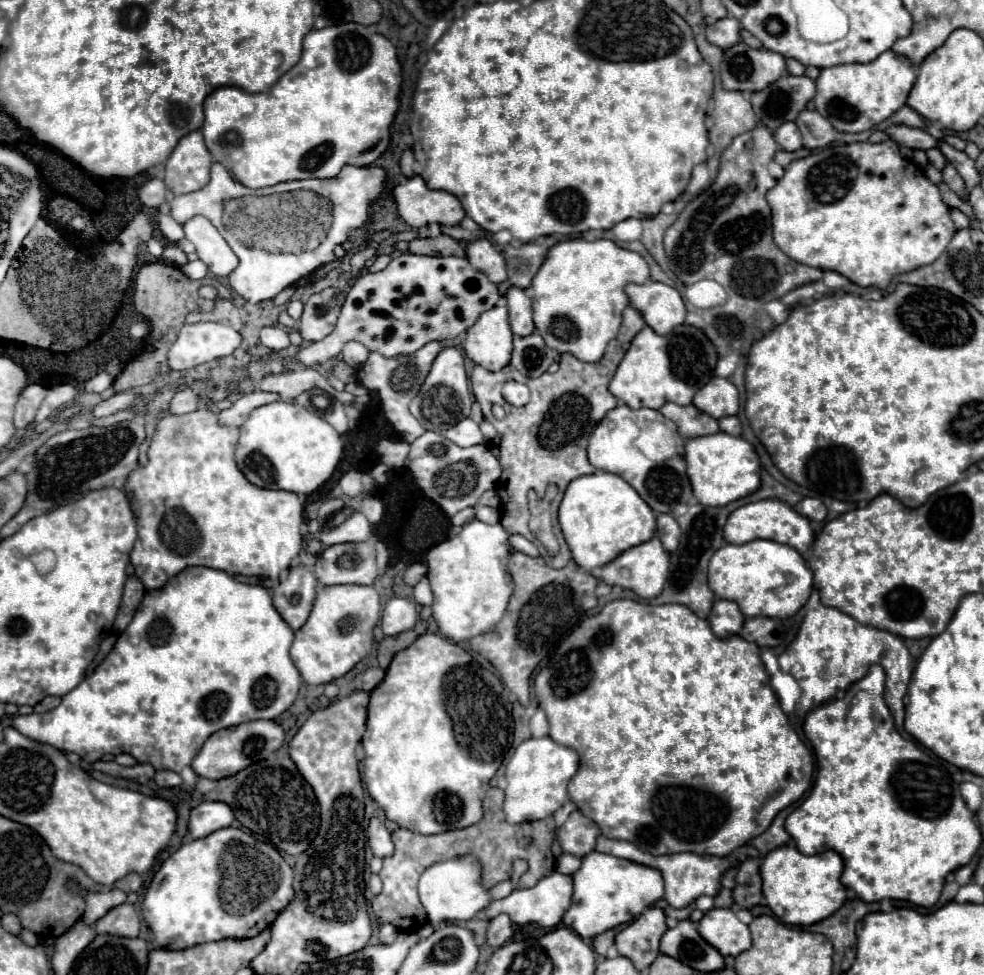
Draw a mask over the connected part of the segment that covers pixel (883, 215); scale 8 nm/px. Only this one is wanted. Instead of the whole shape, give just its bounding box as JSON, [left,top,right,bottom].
[767,139,957,289]

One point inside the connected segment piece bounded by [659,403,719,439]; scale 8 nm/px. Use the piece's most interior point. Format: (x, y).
(690, 422)

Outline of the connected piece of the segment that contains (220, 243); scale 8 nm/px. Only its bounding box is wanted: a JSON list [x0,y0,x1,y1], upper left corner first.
[183,217,237,277]

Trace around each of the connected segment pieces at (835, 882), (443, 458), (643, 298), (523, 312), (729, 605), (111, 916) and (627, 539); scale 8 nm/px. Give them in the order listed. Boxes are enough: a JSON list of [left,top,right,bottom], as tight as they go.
[[761,845,847,925],[405,431,501,517],[625,281,687,335],[507,287,535,335],[709,599,745,639],[95,903,139,937],[559,471,655,571]]

